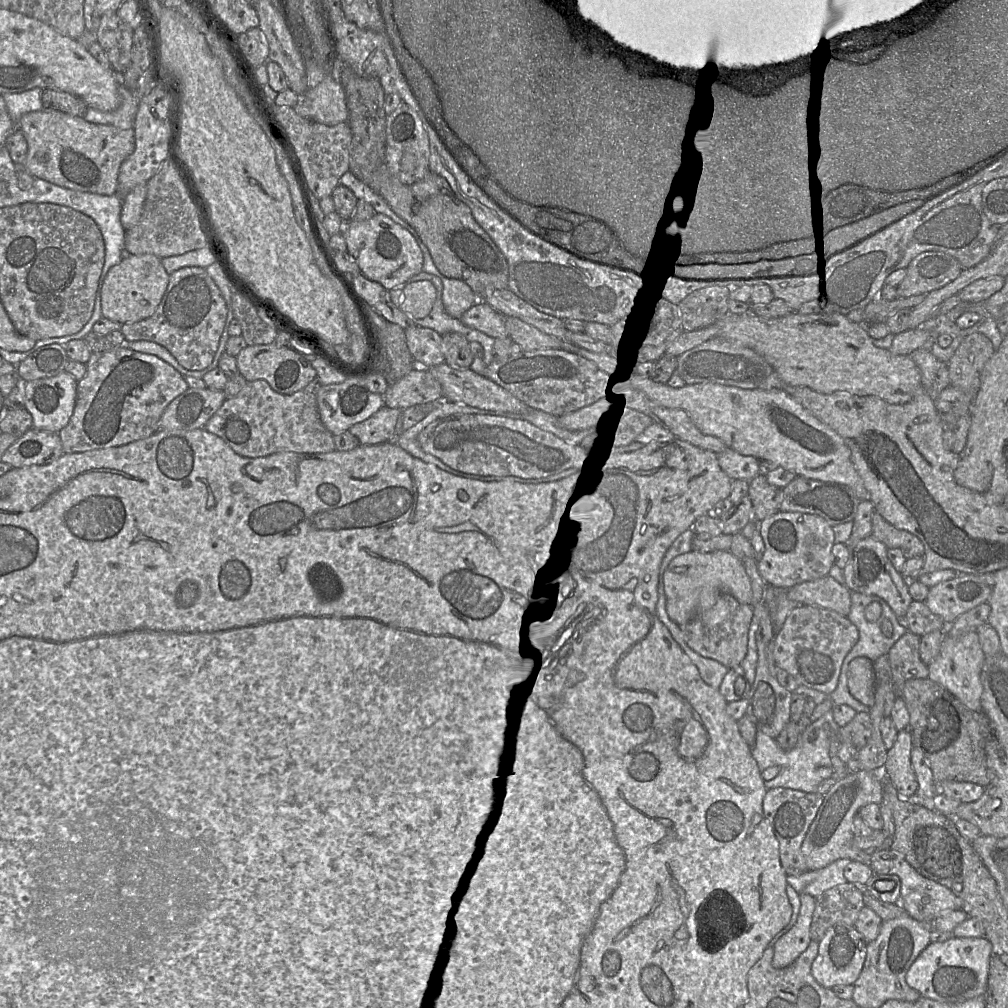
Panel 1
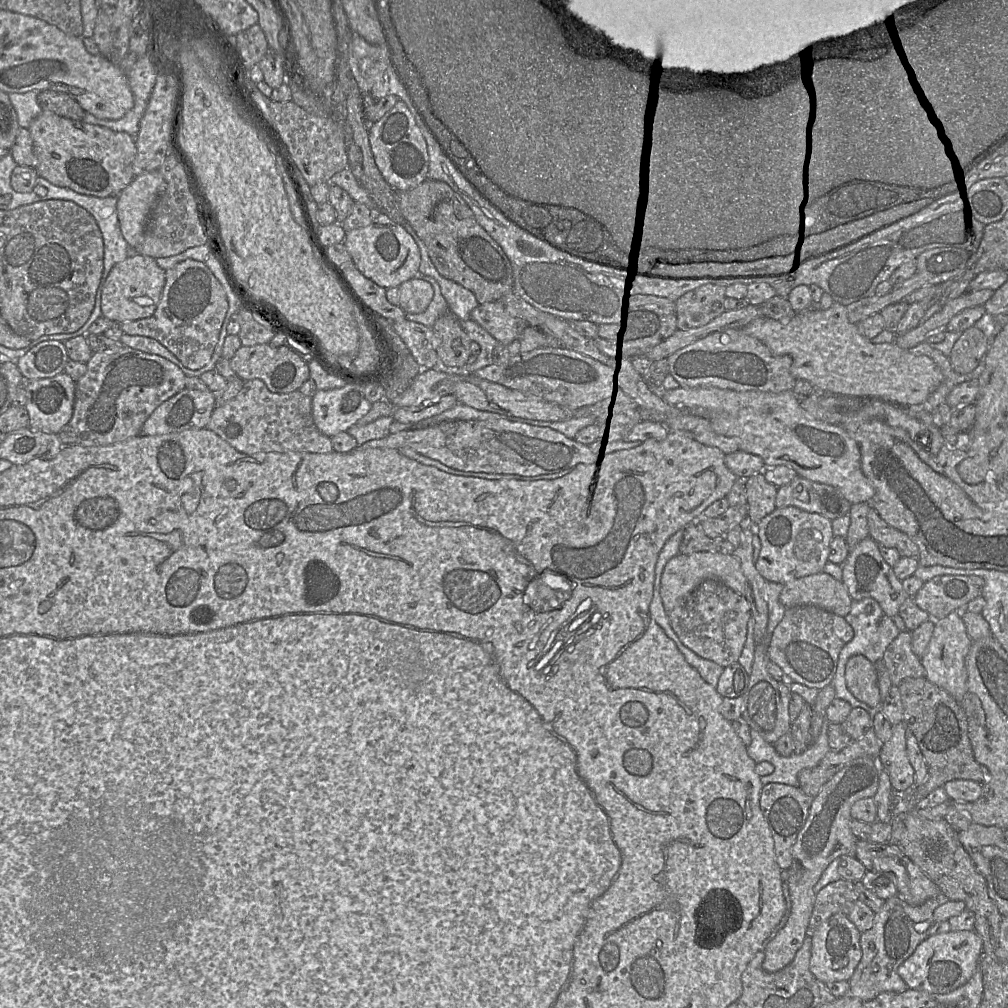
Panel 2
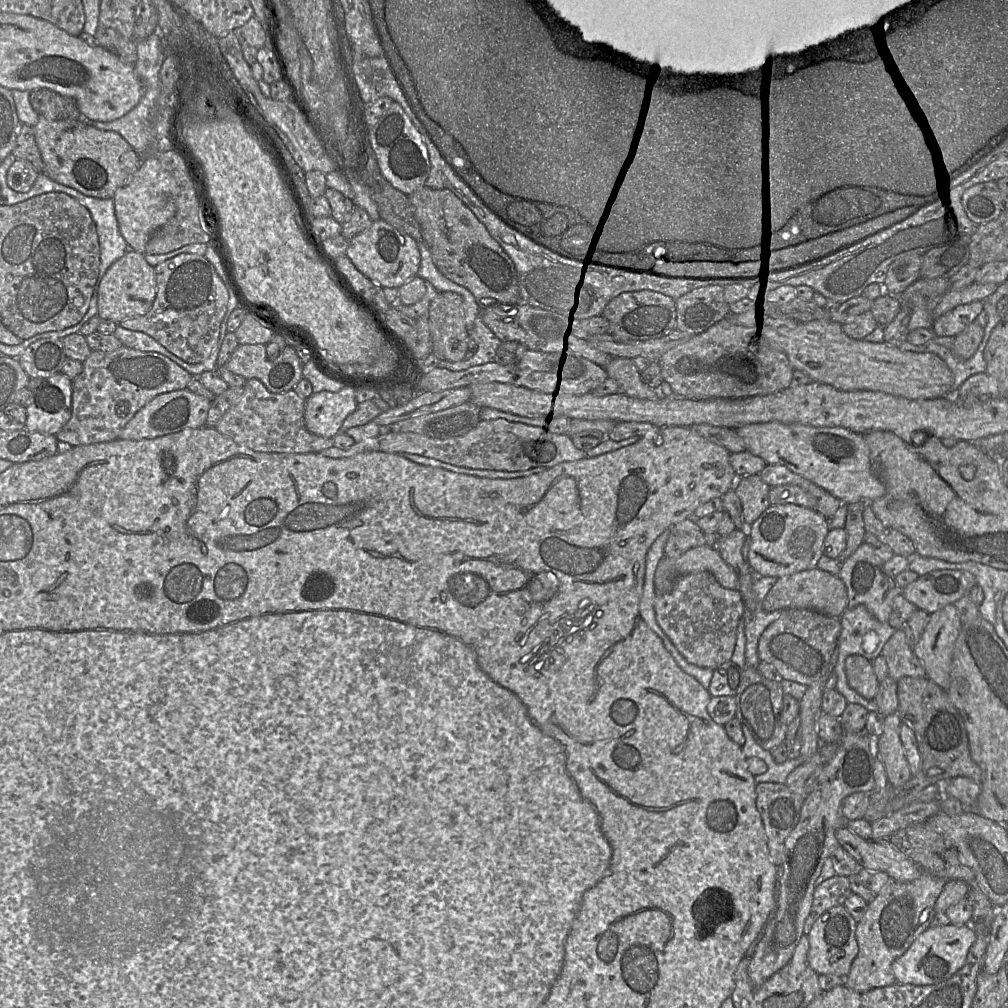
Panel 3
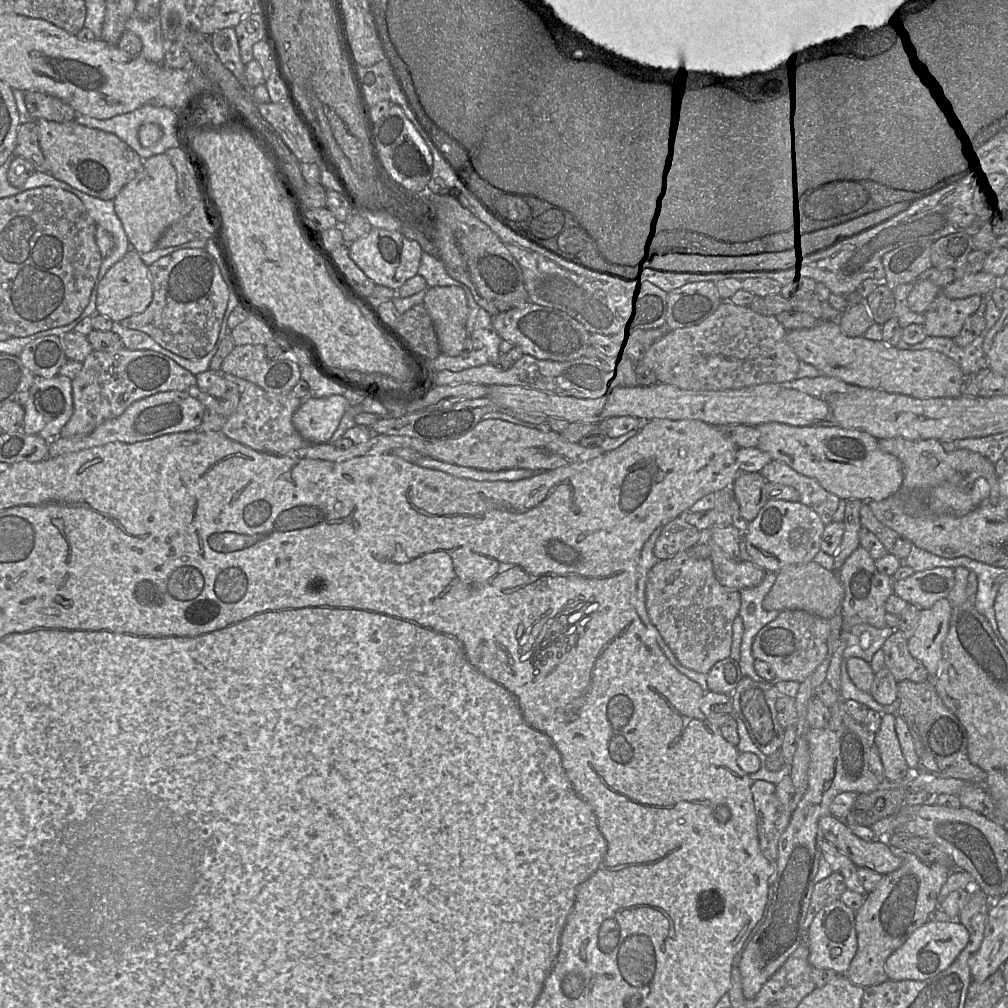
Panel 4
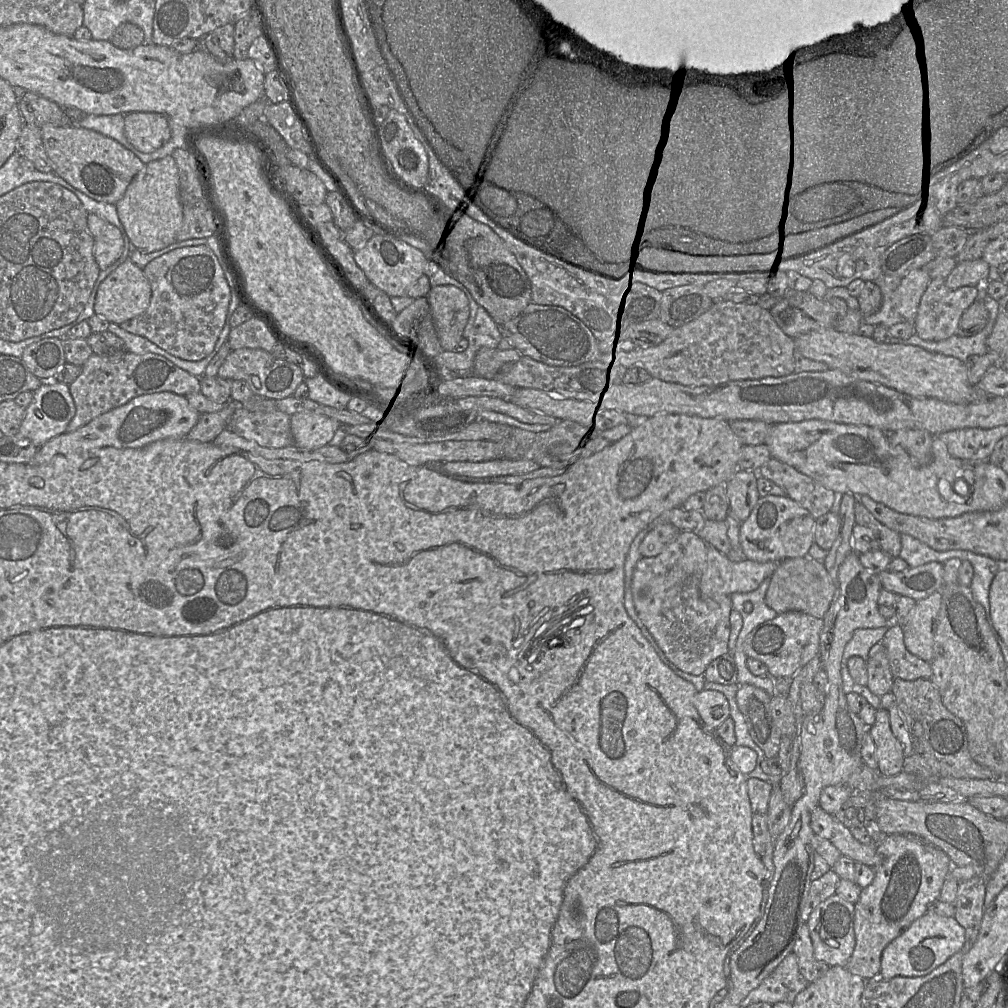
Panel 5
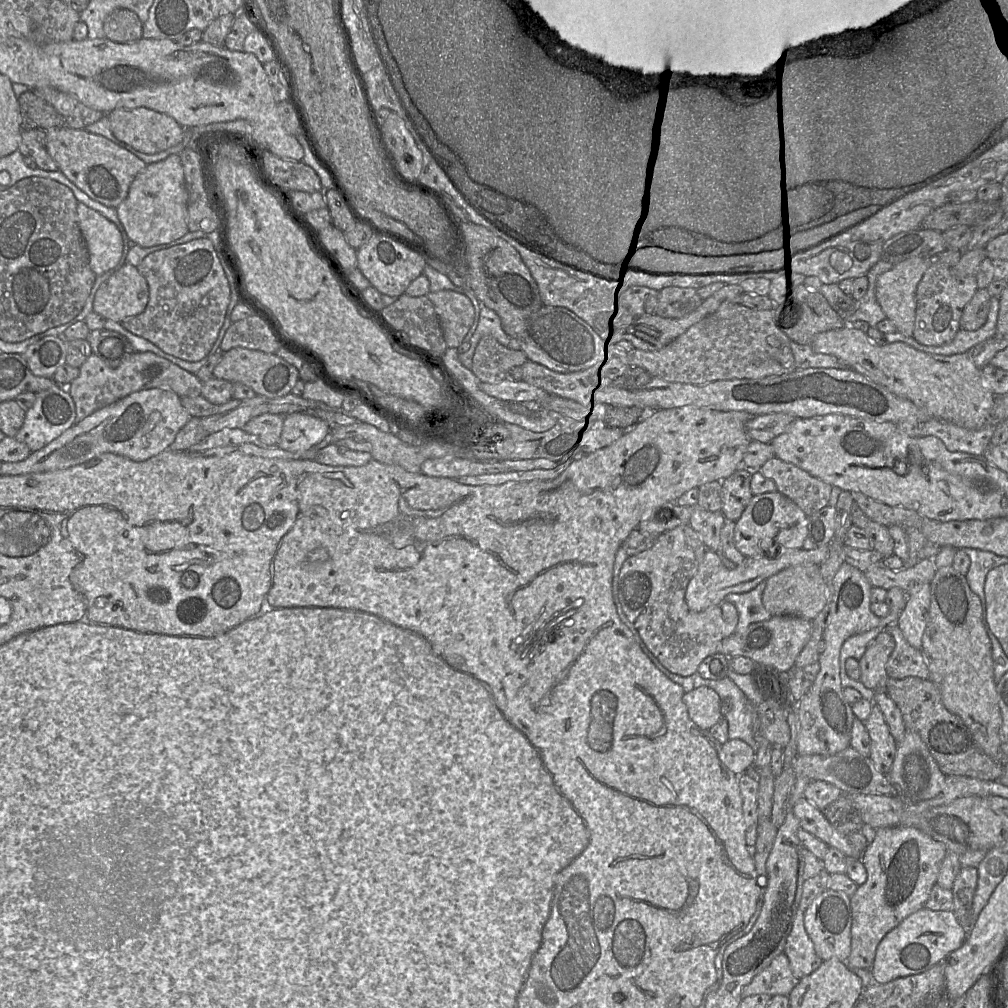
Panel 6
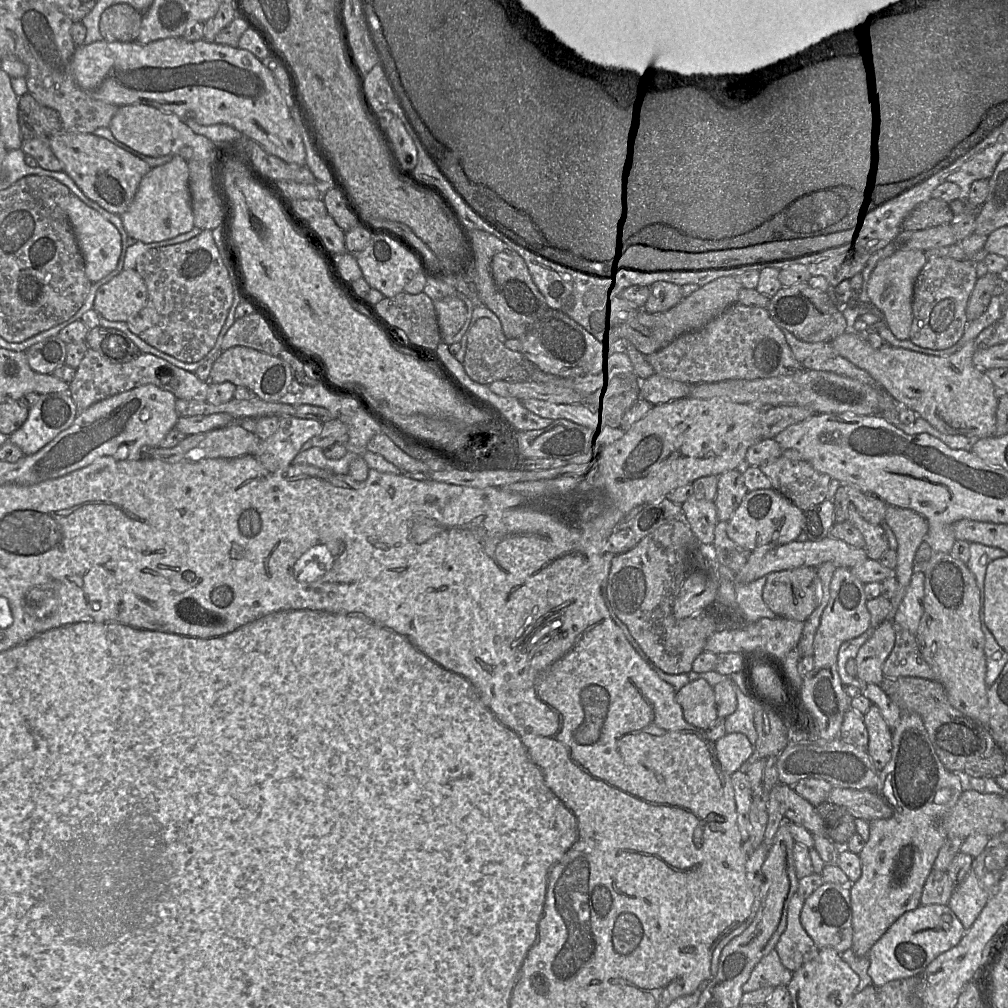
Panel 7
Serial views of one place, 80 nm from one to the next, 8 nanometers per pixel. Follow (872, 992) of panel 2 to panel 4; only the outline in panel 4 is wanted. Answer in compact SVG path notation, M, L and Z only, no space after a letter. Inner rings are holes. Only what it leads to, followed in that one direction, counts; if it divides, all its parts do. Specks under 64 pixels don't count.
M892 850L901 858L899 868L882 876L855 913L858 949L846 976L853 984L864 988L889 980L884 969L886 959L929 920L929 914L939 906L938 895L952 871L939 863L926 864L912 853Z

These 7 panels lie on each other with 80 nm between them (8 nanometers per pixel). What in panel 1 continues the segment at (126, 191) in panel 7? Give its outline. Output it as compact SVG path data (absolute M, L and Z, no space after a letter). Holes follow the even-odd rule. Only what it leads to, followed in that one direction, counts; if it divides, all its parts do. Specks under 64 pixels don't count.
M55 109L25 113L16 127L22 131L28 144L26 159L18 167L34 178L81 192L117 193L120 166L135 149L134 128L95 124Z

